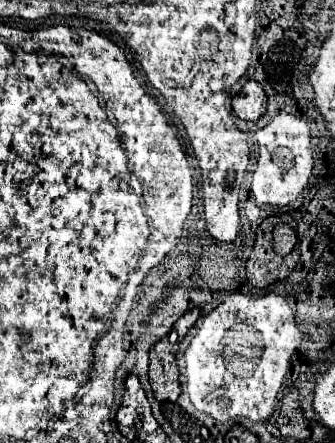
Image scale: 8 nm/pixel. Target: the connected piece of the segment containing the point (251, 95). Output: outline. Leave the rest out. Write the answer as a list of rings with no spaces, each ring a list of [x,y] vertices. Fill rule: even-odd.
[[[247,80],[243,90],[233,96],[233,110],[241,120],[257,120],[267,110],[267,94],[257,80]]]

